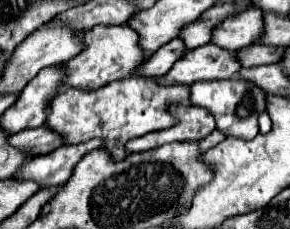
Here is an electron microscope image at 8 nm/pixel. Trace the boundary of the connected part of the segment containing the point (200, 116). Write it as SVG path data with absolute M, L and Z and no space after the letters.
M174 106L172 110L174 110L174 116L178 116L178 120L180 120L176 126L134 138L134 140L130 140L130 144L126 144L126 150L128 152L144 152L144 150L154 150L168 142L202 140L210 132L216 130L214 116L210 112L206 112L206 108Z

